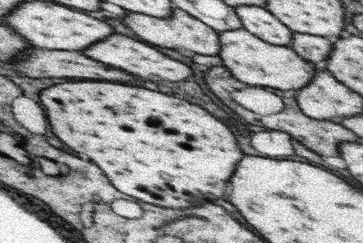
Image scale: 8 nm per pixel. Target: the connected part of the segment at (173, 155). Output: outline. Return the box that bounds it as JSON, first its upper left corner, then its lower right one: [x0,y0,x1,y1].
[41,80,245,208]

